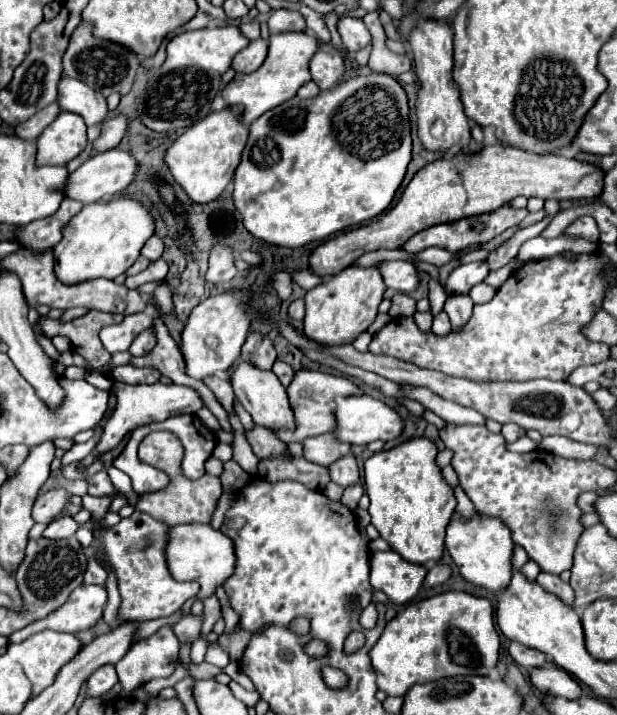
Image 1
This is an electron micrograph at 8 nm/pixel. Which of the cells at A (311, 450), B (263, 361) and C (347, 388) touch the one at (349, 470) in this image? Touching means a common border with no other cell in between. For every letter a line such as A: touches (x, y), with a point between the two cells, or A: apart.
A: touches (340, 458)
B: apart
C: apart

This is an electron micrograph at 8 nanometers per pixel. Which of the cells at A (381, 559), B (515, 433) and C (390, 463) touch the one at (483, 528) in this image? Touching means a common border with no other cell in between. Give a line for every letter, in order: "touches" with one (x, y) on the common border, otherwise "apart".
A: apart
B: apart
C: touches (445, 533)

